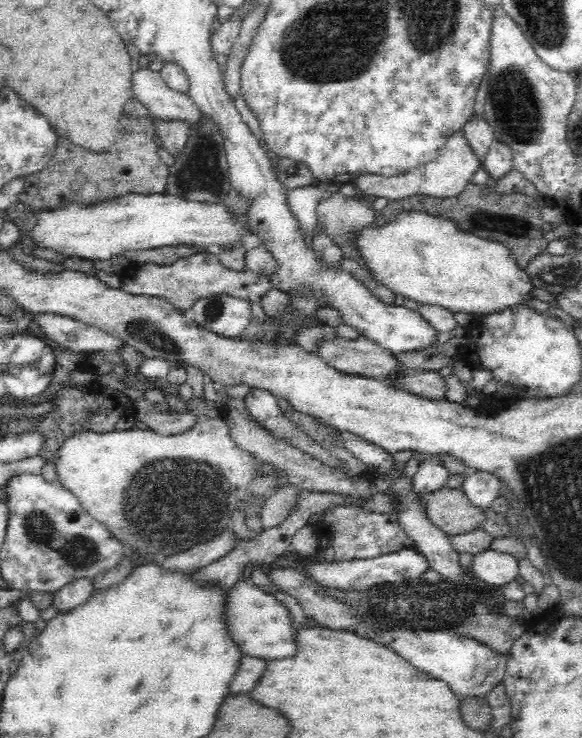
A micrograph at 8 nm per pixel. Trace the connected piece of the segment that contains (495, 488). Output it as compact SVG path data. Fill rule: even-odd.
M472 471L465 477L461 488L468 500L481 509L492 506L496 498L504 496L502 481L498 476L489 472Z

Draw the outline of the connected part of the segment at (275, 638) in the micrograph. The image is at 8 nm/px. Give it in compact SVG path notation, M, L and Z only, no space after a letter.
M245 579L239 580L230 588L228 594L228 623L230 623L230 633L234 637L234 641L240 645L240 649L244 651L245 655L252 657L260 657L263 659L283 659L294 658L298 652L298 641L296 641L296 634L298 634L298 624L294 623L294 618L290 614L290 610L277 600L273 594L262 591L258 586Z

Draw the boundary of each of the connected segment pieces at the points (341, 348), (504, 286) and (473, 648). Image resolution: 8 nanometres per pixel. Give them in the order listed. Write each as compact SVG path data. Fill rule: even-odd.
M362 336L348 340L340 337L322 340L318 344L317 354L328 365L346 374L357 374L378 381L387 381L400 374L406 376L404 370L407 368L400 363L395 353Z
M402 210L384 224L376 226L370 223L356 229L351 234L351 244L372 278L394 294L415 300L419 305L441 306L452 313L466 313L477 317L501 312L504 308L514 308L514 305L527 304L533 298L534 287L530 285L528 274L518 267L504 244L468 234L460 230L454 220L442 216L432 216L420 210Z
M396 628L394 633L380 630L376 634L375 640L380 644L392 647L406 661L430 677L447 682L454 694L461 700L466 700L468 697L488 696L503 681L505 675L506 654L497 653L488 645L456 632L444 630L414 632L407 628Z

